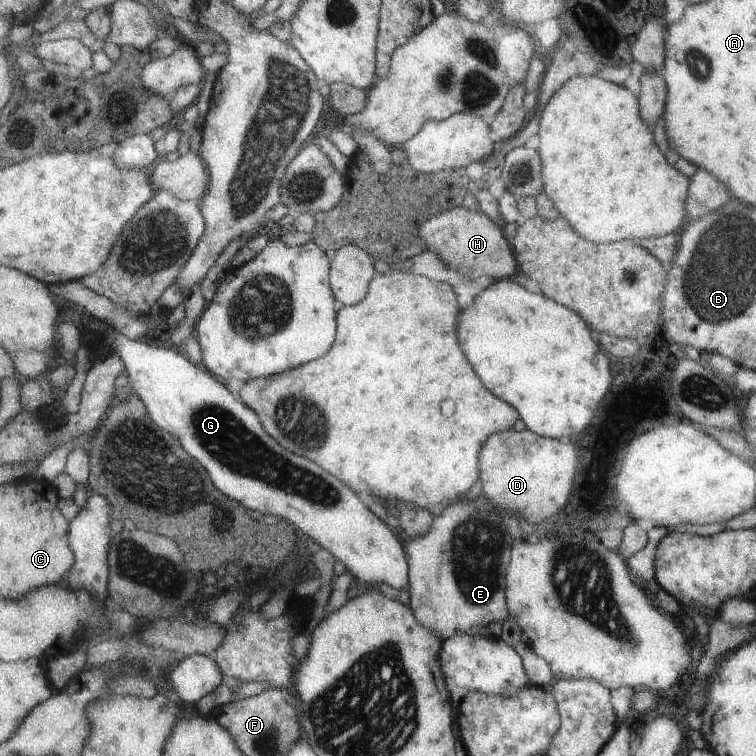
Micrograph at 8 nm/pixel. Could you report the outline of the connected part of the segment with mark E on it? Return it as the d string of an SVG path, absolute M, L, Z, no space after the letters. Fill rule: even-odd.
M465 500L447 510L433 512L430 531L420 537L410 537L406 553L410 564L410 604L419 622L429 628L441 640L446 641L457 633L493 637L499 634L498 627L509 620L510 610L506 597L507 576L512 562L511 536L507 532L505 516L493 508L489 500L481 504Z

